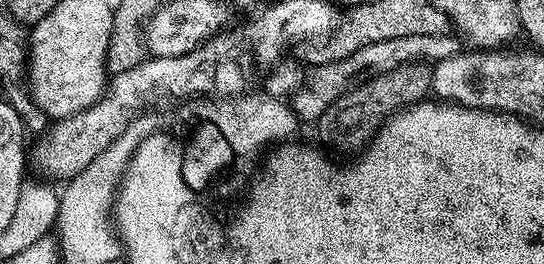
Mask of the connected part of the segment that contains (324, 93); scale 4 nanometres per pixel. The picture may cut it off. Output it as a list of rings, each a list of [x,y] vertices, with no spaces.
[[[407,35],[403,39],[383,39],[381,43],[367,43],[367,47],[359,47],[359,51],[355,51],[350,57],[328,61],[325,65],[313,65],[310,68],[310,73],[303,77],[300,84],[292,90],[291,108],[293,116],[302,122],[320,122],[335,103],[335,99],[342,97],[346,89],[350,88],[363,74],[368,71],[384,71],[408,62],[410,59],[428,59],[430,62],[436,63],[441,58],[450,57],[452,53],[458,52],[459,45],[457,45],[456,40],[458,41],[458,38],[453,35],[444,37]]]

